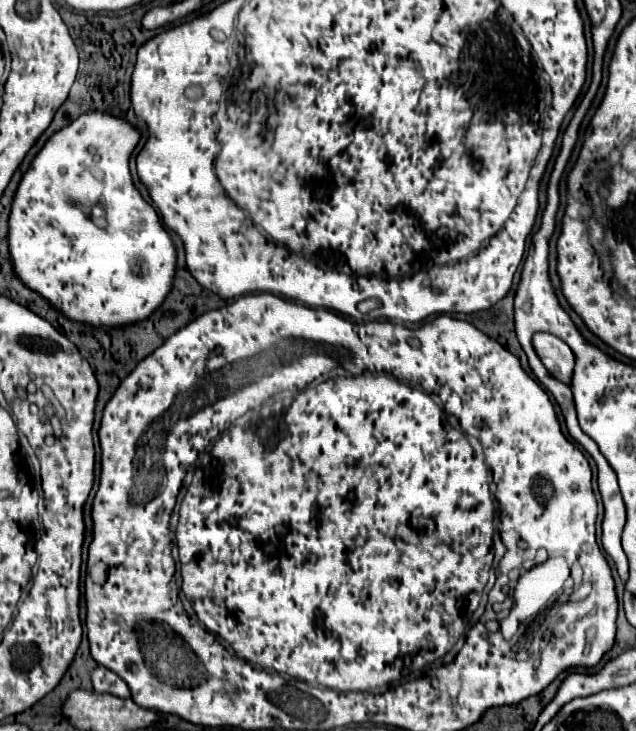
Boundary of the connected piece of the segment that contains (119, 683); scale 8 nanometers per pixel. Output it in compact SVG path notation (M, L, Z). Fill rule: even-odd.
M98 665L92 672L92 686L96 692L106 692L118 698L130 698L130 688L126 686L126 682L104 666Z

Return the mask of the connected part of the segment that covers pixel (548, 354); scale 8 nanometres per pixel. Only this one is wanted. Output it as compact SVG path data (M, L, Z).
M538 332L532 338L532 342L534 342L534 350L540 356L542 364L546 366L546 370L552 372L552 376L556 380L570 386L572 374L574 374L574 354L572 354L572 350L564 342L560 342L556 336L546 334L546 332Z

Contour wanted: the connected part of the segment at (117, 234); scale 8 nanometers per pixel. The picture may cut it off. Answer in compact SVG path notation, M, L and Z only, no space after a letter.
M82 114L54 134L24 172L10 212L10 256L16 274L58 310L78 322L122 326L148 318L166 298L176 268L176 250L154 208L134 188L128 158L140 134L112 114Z

